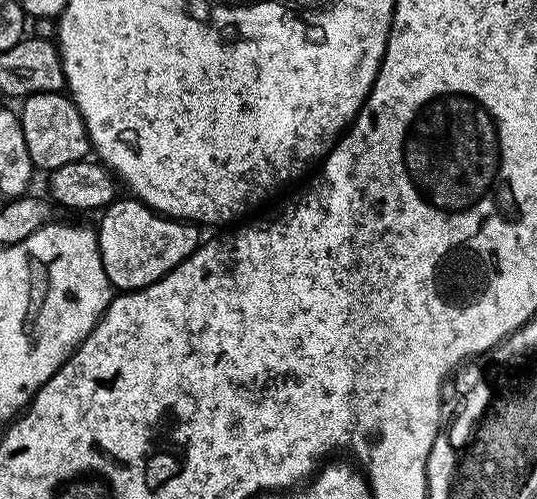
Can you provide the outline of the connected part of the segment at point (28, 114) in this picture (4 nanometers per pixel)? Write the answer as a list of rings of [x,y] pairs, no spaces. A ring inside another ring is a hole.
[[[37,92],[22,99],[20,106],[23,107],[18,107],[17,113],[25,132],[25,144],[29,148],[31,163],[35,165],[36,171],[50,172],[65,164],[73,164],[73,160],[81,160],[92,153],[85,120],[75,106],[75,101],[66,93]]]

